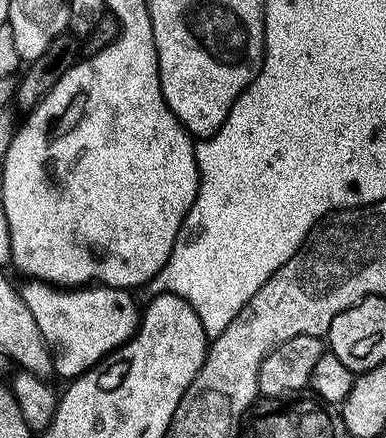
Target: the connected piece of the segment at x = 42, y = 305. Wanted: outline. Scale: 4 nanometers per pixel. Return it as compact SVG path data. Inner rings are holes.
M26 280L19 292L23 303L31 307L31 315L35 315L35 323L39 323L39 331L49 348L49 358L53 360L53 373L56 376L72 379L83 375L94 368L98 361L114 353L121 345L133 338L137 325L141 322L142 310L137 309L137 301L129 289L115 289L112 285L90 284L88 287L58 287L48 281Z

